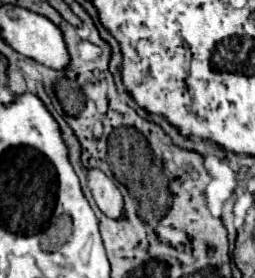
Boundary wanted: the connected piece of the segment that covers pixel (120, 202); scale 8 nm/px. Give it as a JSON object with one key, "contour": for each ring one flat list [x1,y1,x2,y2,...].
{"contour":[[100,169,88,171,88,187,106,217,120,219,124,215,124,197,122,197,120,189]]}

